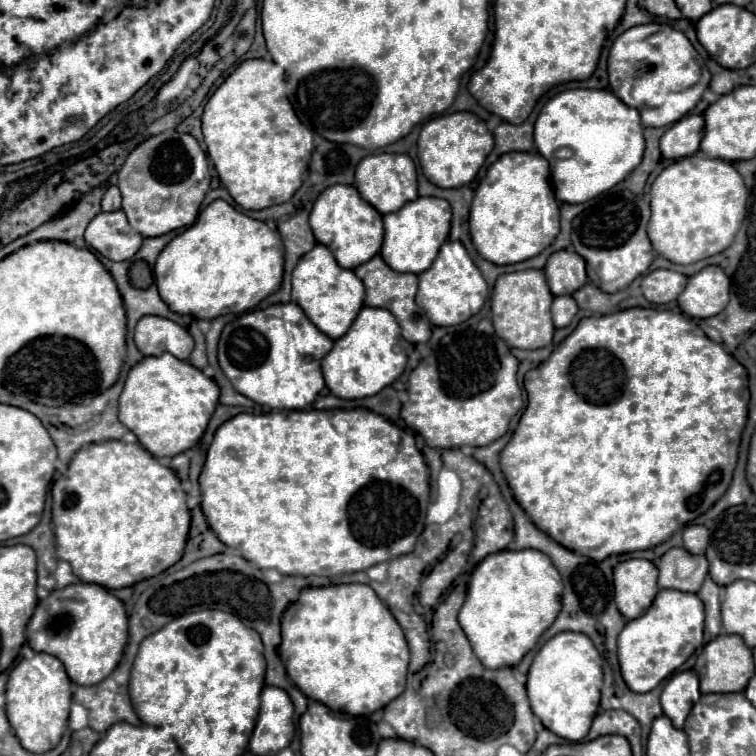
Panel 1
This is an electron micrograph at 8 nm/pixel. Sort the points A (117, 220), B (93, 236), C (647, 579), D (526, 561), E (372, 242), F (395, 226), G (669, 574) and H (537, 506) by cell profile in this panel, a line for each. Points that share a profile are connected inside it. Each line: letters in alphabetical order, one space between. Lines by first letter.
A B
C
D
E
F
G
H

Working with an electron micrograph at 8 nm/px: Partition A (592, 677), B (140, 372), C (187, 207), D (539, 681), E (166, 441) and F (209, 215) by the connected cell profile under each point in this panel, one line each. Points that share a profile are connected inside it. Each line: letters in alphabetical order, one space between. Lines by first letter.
A D
B E
C
F

